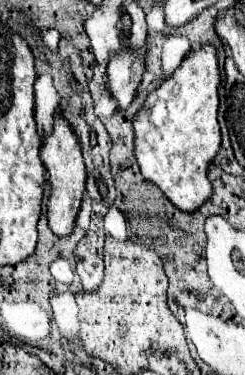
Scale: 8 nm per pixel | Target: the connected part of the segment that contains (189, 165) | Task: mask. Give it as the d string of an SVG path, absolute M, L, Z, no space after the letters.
M204 44L204 48L192 50L184 58L174 76L166 78L148 94L132 122L134 156L142 176L156 184L182 212L196 212L212 194L212 184L206 174L220 148L220 126L216 120L218 86L220 72L216 48Z

